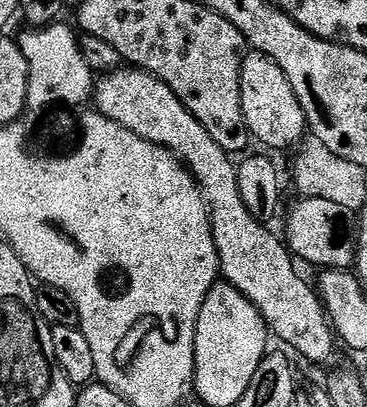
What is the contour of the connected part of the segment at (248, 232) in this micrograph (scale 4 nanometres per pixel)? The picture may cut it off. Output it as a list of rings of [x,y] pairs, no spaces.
[[[122,66],[104,73],[95,84],[95,108],[111,122],[119,122],[127,130],[147,138],[172,152],[197,179],[197,185],[209,205],[209,217],[215,238],[215,250],[221,263],[219,269],[224,283],[235,286],[263,314],[270,333],[290,344],[299,355],[313,364],[329,364],[339,349],[329,316],[325,313],[317,289],[297,273],[298,265],[286,241],[277,236],[262,221],[256,220],[239,194],[237,164],[203,130],[199,118],[183,106],[183,102],[157,76],[141,68]]]

